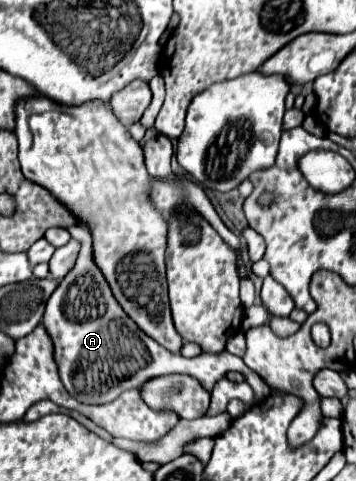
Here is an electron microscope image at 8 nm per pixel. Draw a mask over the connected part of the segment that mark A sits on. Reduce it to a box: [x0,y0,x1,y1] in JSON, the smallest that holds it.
[42,227,242,403]

